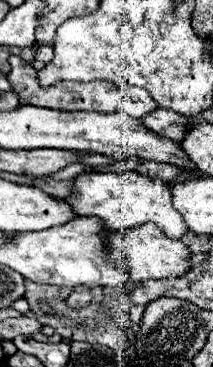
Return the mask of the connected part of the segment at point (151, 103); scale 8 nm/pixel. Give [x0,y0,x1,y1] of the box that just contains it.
[117,86,157,118]

